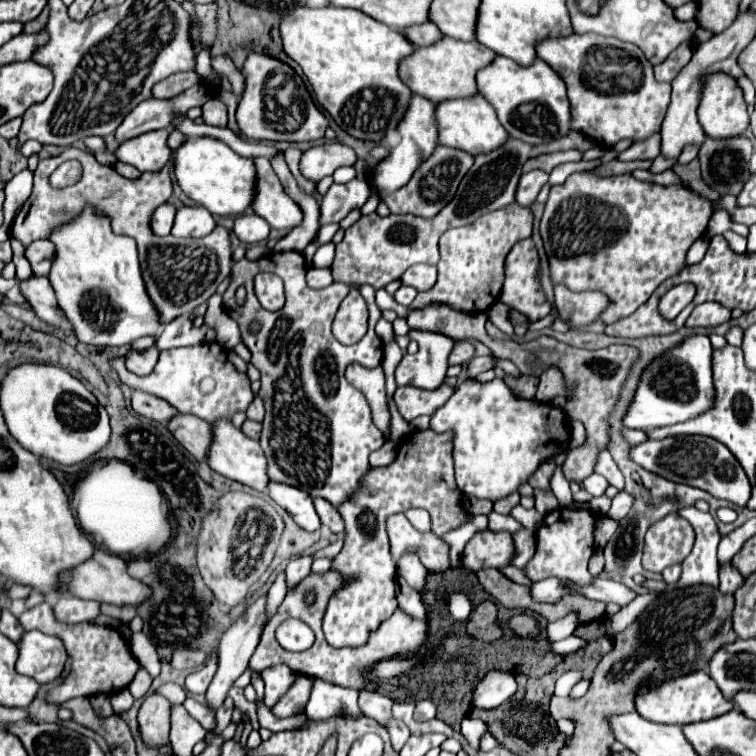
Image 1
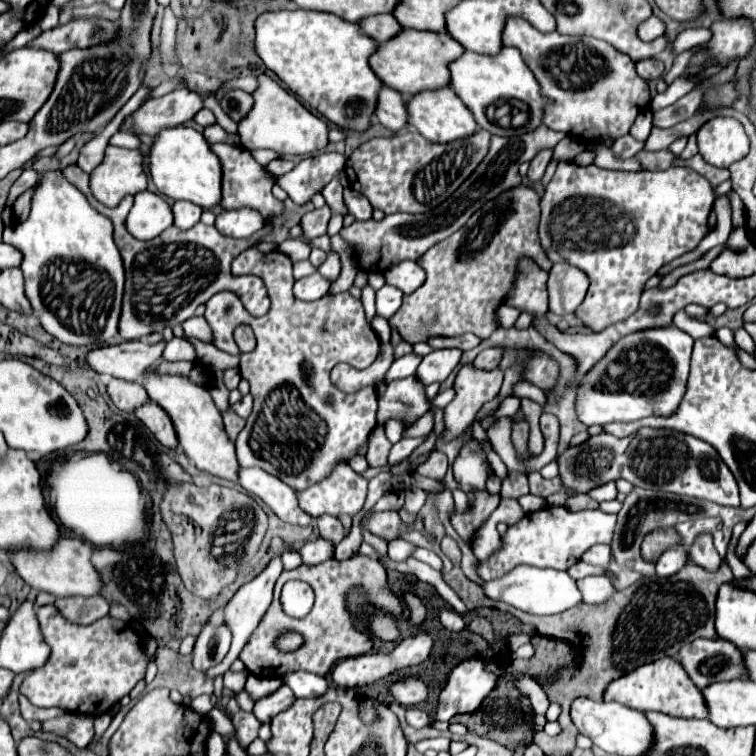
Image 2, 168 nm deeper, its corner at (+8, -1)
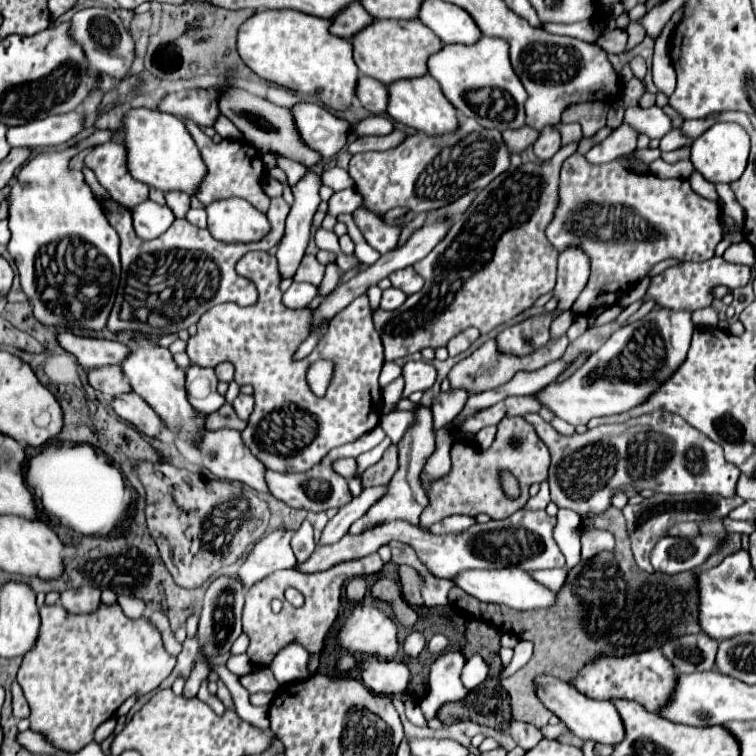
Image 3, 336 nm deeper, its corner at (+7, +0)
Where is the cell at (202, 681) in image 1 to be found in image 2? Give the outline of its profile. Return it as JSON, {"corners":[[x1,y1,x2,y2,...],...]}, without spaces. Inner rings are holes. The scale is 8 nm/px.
{"corners":[[210,621,204,623,192,651,194,669,204,673,216,663,220,663,230,649,230,639,232,639,232,633,226,623,220,623,220,625,212,625]]}

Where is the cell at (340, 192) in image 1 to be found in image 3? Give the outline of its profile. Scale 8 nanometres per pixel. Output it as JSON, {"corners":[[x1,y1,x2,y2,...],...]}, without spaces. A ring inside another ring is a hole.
{"corners":[[365,206,357,208,357,212,353,212,353,220,355,220,357,228,361,230,363,238,367,240,367,244,373,246,377,252,385,254,395,248,395,244,399,240,399,228,385,224,377,214,369,212]]}

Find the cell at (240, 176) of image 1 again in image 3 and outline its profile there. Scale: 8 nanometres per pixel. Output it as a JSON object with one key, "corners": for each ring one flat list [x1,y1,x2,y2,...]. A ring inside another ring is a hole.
{"corners":[[137,108,131,110,123,122,125,128,125,148,127,148,127,166,135,180,145,182,151,188,161,192,179,190,189,196,197,194,201,180,205,178,205,162,197,144,193,144,185,122,173,114]]}

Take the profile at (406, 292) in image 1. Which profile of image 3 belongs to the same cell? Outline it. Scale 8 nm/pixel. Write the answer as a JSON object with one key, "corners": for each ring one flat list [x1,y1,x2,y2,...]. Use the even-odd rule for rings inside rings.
{"corners":[[387,288,387,290,383,290,383,298,381,298,381,310,395,310,395,308,399,308,401,304,403,304,403,300,407,298,407,294,405,292,401,292,401,290,397,290,397,288]]}

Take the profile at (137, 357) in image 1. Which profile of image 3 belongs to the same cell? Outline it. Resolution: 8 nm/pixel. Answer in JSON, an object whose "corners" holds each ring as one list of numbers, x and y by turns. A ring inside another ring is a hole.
{"corners":[[61,332,59,334,61,346,77,356,79,364,83,368,101,368,109,364,121,366,125,356,129,356,129,346,121,342,111,342,111,340,97,340,97,338,79,338,73,336,71,332]]}

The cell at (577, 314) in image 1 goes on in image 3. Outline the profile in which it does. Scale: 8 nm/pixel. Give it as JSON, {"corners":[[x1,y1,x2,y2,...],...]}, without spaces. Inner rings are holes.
{"corners":[[567,248,559,254,559,274,553,296,557,298,557,310,571,310,577,296,583,292,589,280,589,258,579,248]]}

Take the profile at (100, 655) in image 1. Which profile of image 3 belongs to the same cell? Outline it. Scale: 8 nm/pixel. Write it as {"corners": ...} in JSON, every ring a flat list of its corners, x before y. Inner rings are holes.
{"corners":[[55,604,41,608,41,632,33,654,25,654,23,658,17,682,31,706,31,730,43,732,53,744,63,750,77,752,93,740,95,728,109,720,131,694,141,696,155,690,171,674,173,666,175,658,165,652,161,634,147,620,147,616,131,620,117,604,101,604,101,608,89,616,73,616,67,614,59,604]]}

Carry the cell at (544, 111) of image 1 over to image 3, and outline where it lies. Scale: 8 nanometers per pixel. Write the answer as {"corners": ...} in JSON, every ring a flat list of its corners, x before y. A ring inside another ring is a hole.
{"corners":[[483,36,477,44,447,44,429,58,429,74,441,84,447,100,465,116,475,118,483,128,517,130,525,126,527,92,513,72,509,44]]}

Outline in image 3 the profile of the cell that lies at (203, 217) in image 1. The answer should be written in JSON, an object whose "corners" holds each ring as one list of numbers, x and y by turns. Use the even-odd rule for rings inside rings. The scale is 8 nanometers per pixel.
{"corners":[[167,192,165,200,175,218,185,218,185,214,191,210,191,196,187,196,185,192]]}

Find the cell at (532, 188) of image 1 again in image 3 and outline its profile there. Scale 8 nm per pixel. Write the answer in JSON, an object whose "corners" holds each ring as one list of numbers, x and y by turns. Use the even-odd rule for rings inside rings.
{"corners":[[551,126,543,128,541,130,541,136,537,138,537,142,533,144,533,150,535,150,535,156,545,162,545,160,551,160,553,154,561,148,561,136,557,130,553,130]]}

